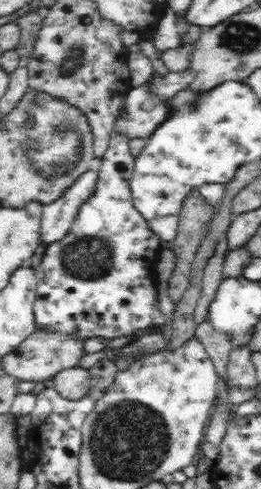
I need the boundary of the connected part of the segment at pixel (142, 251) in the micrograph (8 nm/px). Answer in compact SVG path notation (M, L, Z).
M113 131L108 149L101 158L95 175L94 189L87 198L79 203L77 212L68 231L57 240L46 243L40 263L36 265L37 301L34 302L33 316L35 329L41 333L65 334L65 337L82 341L87 339L128 339L124 347L116 350L112 362L120 371L128 370L138 361L164 351L167 345L164 329L168 325L166 313L160 305L160 289L156 287L158 279L158 261L162 253L162 238L150 228L150 222L134 205L130 185L135 166L135 157L129 150L128 138Z

